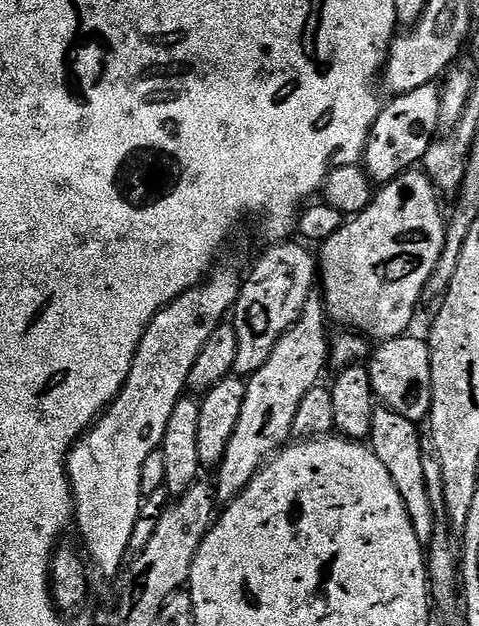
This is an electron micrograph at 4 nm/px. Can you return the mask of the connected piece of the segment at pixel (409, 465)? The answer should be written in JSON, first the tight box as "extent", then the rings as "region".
{"extent":[367,405,439,545],"region":[[[381,405],[374,410],[367,443],[379,457],[379,461],[383,461],[387,473],[391,473],[391,481],[395,481],[395,489],[399,489],[399,497],[403,497],[403,505],[413,522],[415,537],[419,537],[422,545],[428,545],[433,535],[439,530],[439,524],[437,524],[439,513],[432,507],[431,498],[427,493],[421,452],[423,436],[417,431],[420,431],[418,424],[411,422],[407,417],[401,417],[391,408]]]}

